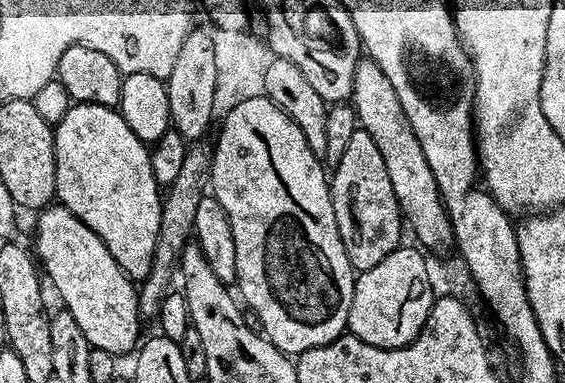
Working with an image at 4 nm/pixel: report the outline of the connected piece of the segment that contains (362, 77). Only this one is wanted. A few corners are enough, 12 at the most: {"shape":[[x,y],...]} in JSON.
{"shape":[[358,61],[349,103],[417,243],[449,245],[446,207],[384,70]]}

